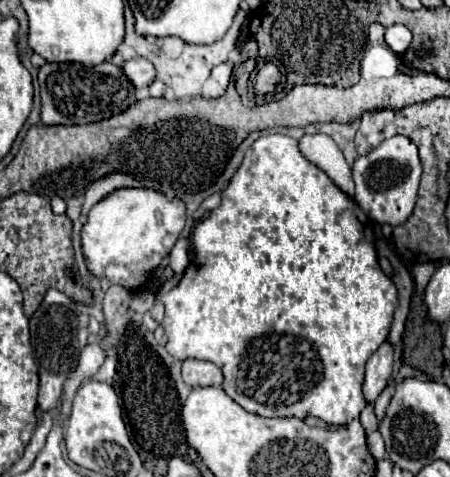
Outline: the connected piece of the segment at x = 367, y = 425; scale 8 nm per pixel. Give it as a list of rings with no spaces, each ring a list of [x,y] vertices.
[[[368,404],[368,406],[362,410],[362,414],[360,414],[360,422],[362,422],[366,434],[378,430],[378,418],[376,418],[376,414],[374,414],[374,406],[372,406],[372,404]]]

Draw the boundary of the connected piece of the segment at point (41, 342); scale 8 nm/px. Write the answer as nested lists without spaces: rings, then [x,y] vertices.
[[[48,290],[44,302],[30,318],[30,334],[32,334],[32,348],[34,358],[40,372],[40,392],[38,392],[38,406],[42,412],[50,412],[58,406],[64,390],[64,382],[68,380],[70,372],[78,366],[80,346],[78,346],[78,314],[76,304],[58,290]]]

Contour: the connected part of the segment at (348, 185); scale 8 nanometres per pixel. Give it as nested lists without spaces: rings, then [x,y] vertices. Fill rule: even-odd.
[[[312,134],[300,138],[300,150],[308,160],[312,160],[318,168],[324,168],[328,176],[334,180],[334,184],[346,192],[348,196],[354,196],[354,180],[352,170],[348,162],[344,160],[340,148],[336,142],[326,134]]]

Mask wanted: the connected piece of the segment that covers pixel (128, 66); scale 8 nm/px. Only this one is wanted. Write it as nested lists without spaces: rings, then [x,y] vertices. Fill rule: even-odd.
[[[132,58],[132,60],[124,62],[122,68],[124,68],[124,74],[132,80],[132,84],[136,88],[146,88],[156,78],[156,68],[146,58]]]

